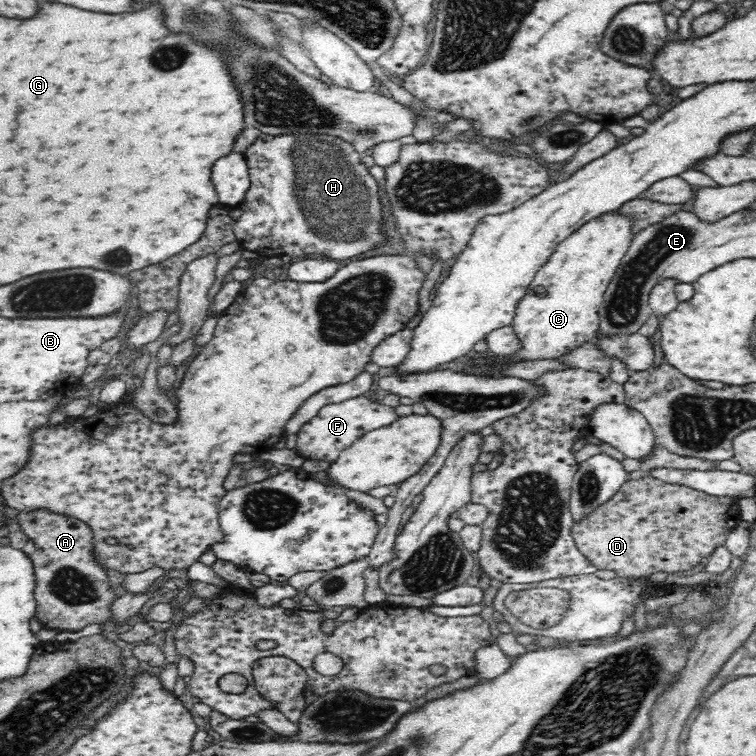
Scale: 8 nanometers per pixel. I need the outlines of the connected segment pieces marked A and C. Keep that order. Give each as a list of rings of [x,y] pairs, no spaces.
[[[47,508],[19,512],[15,518],[36,547],[32,557],[36,575],[34,594],[38,604],[36,618],[40,624],[57,632],[77,632],[90,624],[114,623],[112,604],[118,597],[110,588],[110,578],[106,572],[110,568],[95,555],[90,525]]]
[[[617,211],[611,212],[586,223],[581,229],[558,244],[556,250],[550,255],[550,260],[538,270],[538,274],[530,283],[524,298],[521,298],[516,305],[510,326],[518,337],[518,350],[508,356],[496,354],[495,357],[490,358],[474,358],[474,362],[470,361],[465,365],[466,372],[464,373],[470,371],[470,375],[480,375],[480,377],[508,377],[499,372],[500,367],[522,361],[560,360],[561,356],[572,352],[580,345],[593,344],[598,337],[599,308],[603,303],[605,290],[620,267],[622,258],[633,239],[630,226],[632,223],[628,217],[620,215]]]

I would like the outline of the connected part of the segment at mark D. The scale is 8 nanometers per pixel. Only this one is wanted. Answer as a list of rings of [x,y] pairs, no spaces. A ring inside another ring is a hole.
[[[650,475],[626,481],[620,490],[596,511],[573,523],[571,535],[578,550],[600,570],[614,570],[618,577],[642,578],[654,572],[677,573],[696,566],[704,556],[725,546],[728,534],[741,521],[739,499],[712,496],[694,488],[668,484]]]

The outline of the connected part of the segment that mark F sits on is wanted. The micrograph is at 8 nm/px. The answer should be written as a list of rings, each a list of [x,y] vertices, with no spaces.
[[[357,396],[342,403],[328,404],[319,413],[300,426],[297,432],[295,449],[306,459],[326,460],[333,463],[345,448],[350,448],[360,436],[388,426],[398,415],[392,407],[385,406],[379,401],[372,402],[366,396]]]

